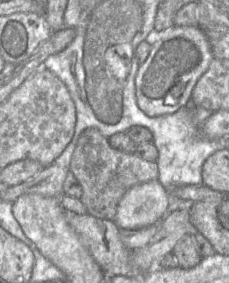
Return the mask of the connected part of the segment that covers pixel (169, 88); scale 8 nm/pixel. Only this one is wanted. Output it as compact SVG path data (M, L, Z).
M173 25L156 35L149 55L139 66L135 77L138 107L147 116L157 117L190 105L193 88L212 60L208 38L198 26Z

